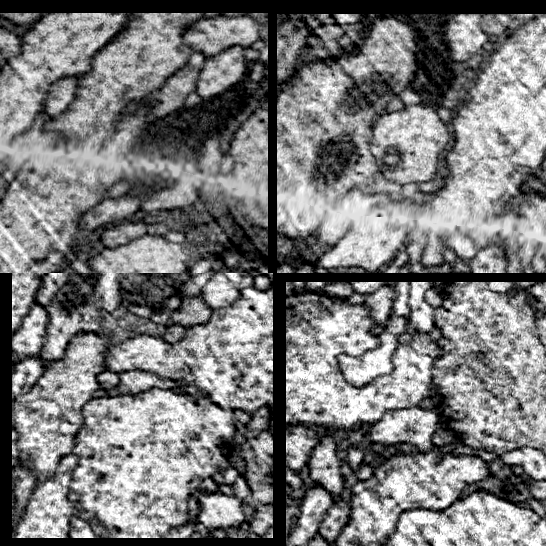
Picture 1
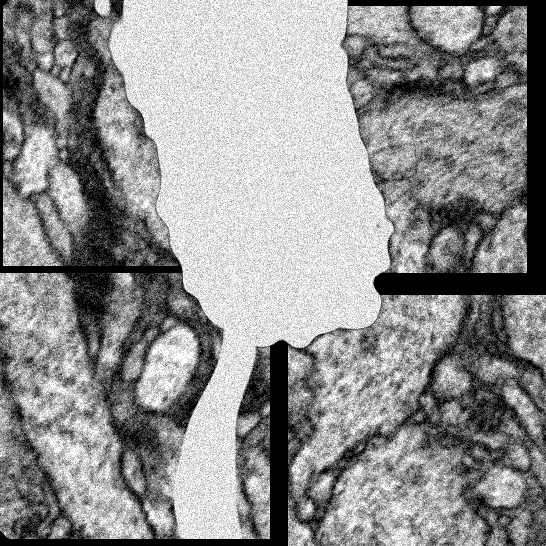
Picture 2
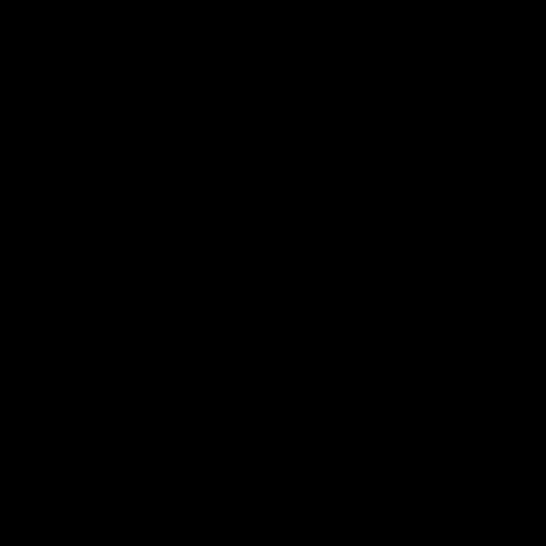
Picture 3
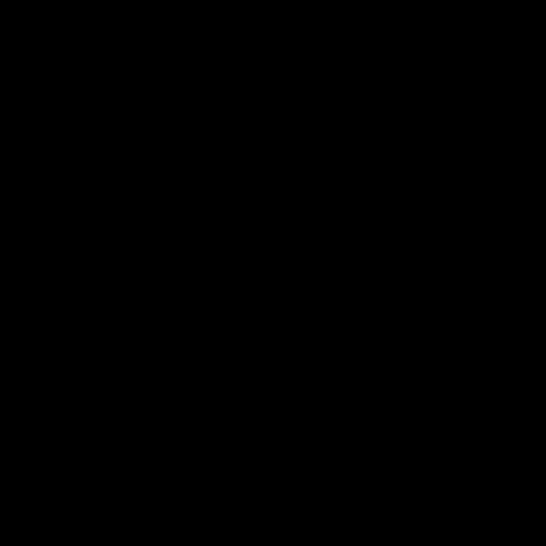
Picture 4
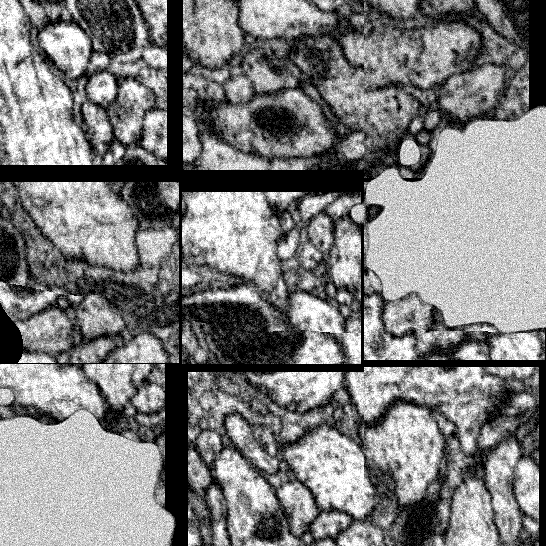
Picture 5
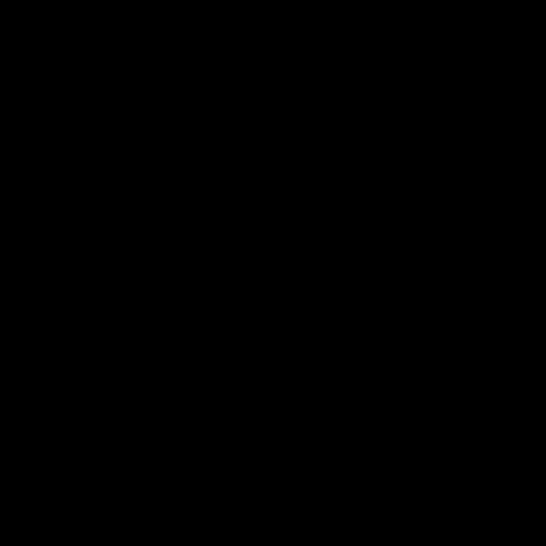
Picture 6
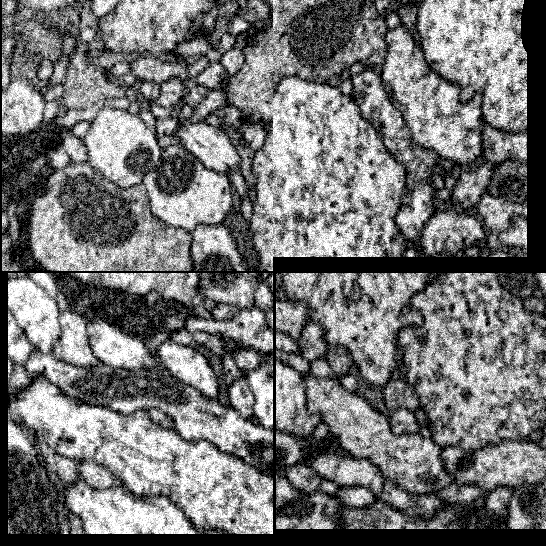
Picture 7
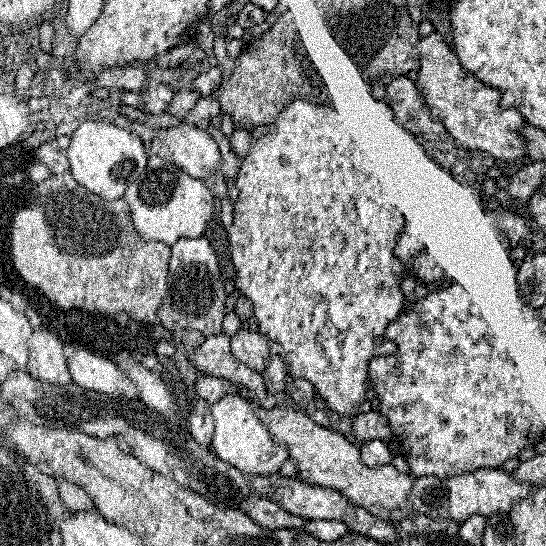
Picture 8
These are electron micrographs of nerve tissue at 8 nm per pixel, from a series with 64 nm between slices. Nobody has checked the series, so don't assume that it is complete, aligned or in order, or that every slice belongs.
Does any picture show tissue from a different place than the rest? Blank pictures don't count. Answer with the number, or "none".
5

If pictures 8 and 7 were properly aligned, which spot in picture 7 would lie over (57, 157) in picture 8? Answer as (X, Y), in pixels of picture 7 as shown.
(76, 144)

